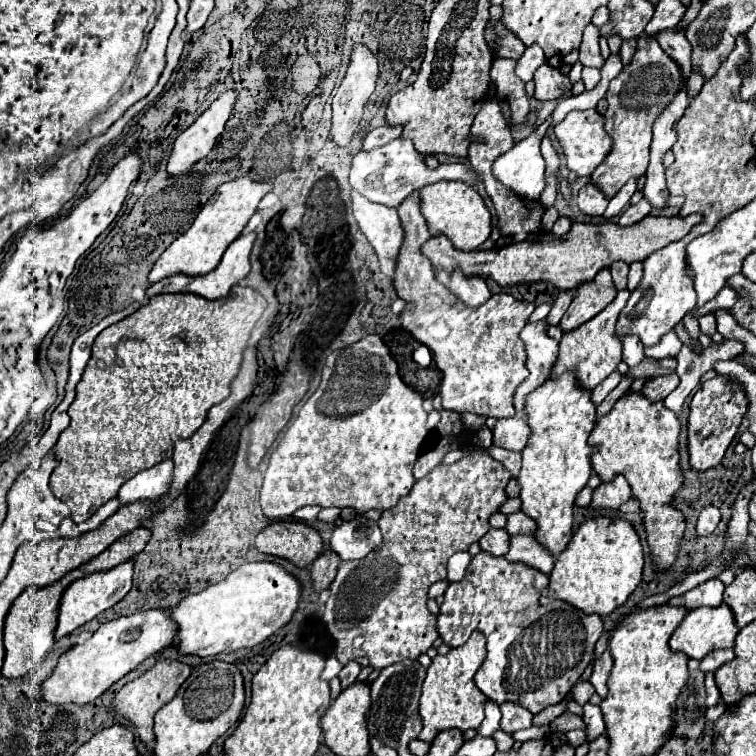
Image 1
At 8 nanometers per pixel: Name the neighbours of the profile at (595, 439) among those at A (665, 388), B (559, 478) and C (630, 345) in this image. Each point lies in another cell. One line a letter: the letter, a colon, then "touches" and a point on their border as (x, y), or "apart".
A: touches (649, 399)
B: touches (591, 446)
C: apart

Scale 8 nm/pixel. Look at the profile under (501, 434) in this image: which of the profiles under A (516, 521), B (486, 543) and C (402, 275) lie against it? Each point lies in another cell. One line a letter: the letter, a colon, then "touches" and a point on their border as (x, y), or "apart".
A: apart
B: apart
C: touches (507, 417)

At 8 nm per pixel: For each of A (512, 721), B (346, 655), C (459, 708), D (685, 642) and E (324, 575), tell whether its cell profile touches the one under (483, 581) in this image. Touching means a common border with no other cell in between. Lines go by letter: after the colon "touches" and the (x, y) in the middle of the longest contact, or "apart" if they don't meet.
A: touches (518, 704)
B: touches (436, 628)
C: touches (481, 663)
D: apart
E: apart

